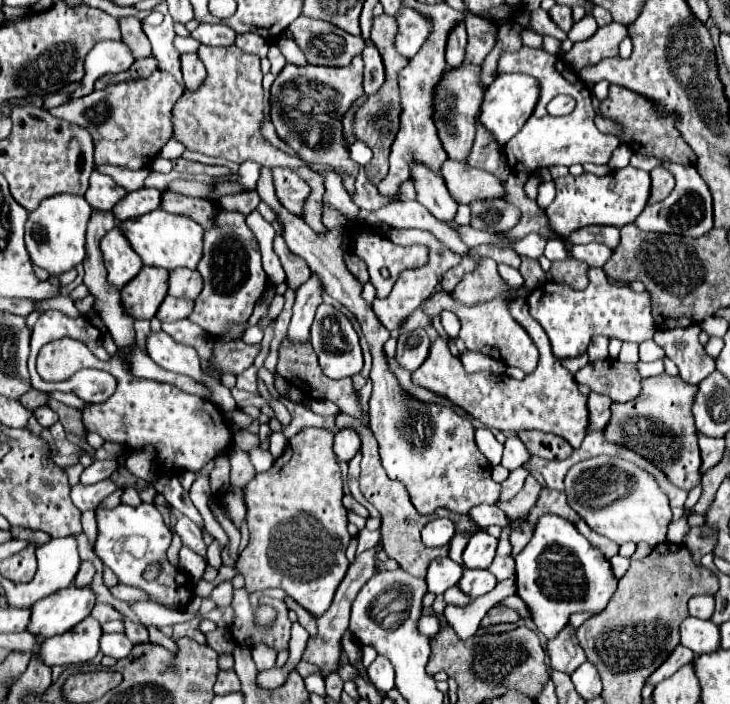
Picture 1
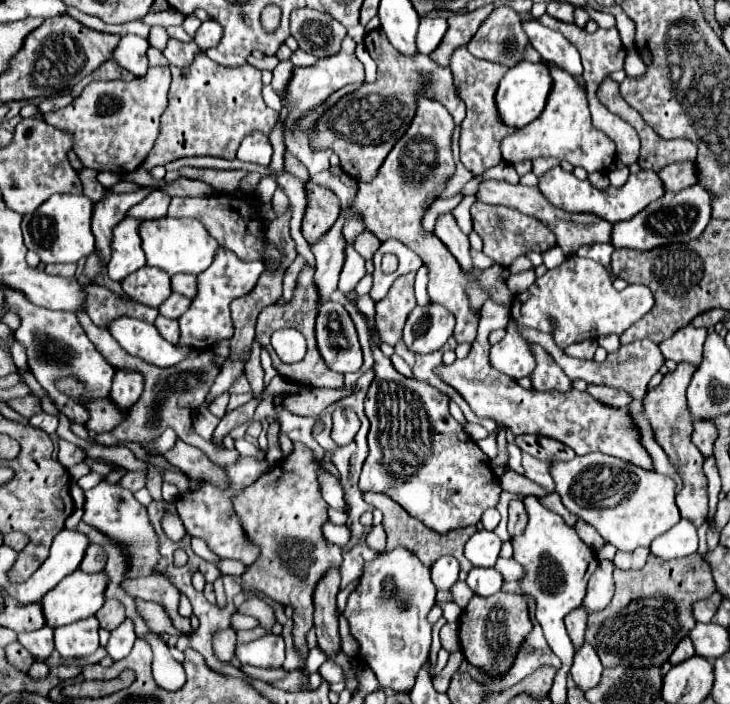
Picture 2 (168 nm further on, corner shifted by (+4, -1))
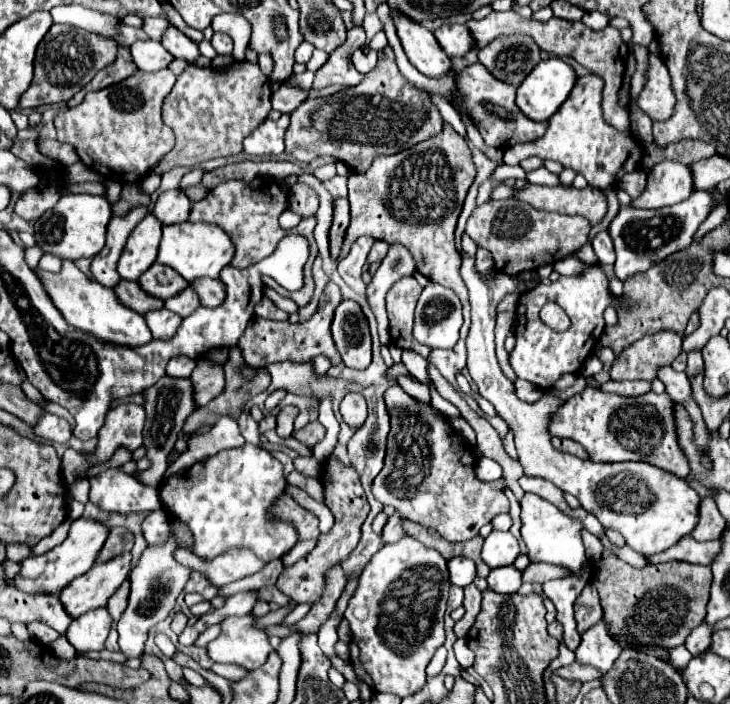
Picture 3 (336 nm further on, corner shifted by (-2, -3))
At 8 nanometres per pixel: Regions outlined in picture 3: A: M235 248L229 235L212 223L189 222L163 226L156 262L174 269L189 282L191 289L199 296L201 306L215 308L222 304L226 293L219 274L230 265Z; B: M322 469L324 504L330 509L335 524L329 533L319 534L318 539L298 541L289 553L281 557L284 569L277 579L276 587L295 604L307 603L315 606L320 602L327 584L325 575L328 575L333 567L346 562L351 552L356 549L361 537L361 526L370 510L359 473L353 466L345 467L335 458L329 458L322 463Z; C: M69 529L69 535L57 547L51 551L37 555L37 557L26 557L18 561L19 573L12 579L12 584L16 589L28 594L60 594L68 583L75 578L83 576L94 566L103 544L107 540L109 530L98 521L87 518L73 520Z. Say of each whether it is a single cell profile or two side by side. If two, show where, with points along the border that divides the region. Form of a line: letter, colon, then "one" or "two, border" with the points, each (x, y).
A: two, border (218, 278), (202, 277), (189, 282)
B: two, border (318, 539), (314, 547), (307, 554), (284, 568)
C: one

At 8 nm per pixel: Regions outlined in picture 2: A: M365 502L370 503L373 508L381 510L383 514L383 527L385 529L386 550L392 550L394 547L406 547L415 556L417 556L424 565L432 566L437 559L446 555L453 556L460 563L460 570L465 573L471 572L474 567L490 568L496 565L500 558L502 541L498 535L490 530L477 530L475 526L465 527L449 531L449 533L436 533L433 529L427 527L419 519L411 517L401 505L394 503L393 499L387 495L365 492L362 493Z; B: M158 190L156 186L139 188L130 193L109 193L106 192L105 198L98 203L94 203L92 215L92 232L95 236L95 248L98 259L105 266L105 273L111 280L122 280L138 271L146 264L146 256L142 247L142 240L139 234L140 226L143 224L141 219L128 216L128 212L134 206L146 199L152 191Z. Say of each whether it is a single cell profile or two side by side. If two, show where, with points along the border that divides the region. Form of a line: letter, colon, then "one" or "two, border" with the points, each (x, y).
A: two, border (478, 530), (466, 541), (463, 547), (464, 556), (474, 566)
B: two, border (128, 216), (125, 216), (112, 229), (111, 253), (105, 267)

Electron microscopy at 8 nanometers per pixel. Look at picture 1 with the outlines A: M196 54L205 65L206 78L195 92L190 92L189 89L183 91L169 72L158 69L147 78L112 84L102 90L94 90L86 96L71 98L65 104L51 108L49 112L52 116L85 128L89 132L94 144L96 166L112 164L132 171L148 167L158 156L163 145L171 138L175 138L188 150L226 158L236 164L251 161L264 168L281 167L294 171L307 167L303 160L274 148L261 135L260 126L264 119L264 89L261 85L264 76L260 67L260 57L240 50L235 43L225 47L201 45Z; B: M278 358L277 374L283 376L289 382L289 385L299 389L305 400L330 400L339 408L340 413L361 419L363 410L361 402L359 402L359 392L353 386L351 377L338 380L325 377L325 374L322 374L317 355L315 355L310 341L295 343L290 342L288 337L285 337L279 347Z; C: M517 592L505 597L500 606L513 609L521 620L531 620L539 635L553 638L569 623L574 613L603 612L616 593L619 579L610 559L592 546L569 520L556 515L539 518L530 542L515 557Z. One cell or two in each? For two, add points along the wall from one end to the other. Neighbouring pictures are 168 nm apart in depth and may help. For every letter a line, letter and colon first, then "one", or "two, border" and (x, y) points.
A: two, border (183, 91), (172, 107), (173, 137)
B: one
C: two, border (515, 593), (528, 605), (533, 618)

